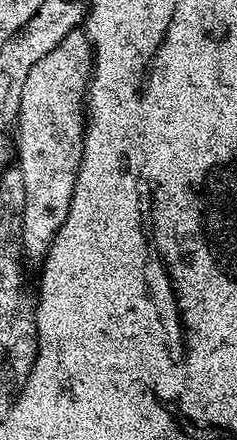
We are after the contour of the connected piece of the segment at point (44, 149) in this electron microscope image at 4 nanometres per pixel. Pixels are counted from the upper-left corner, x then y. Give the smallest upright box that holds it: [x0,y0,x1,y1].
[16,31,94,262]

